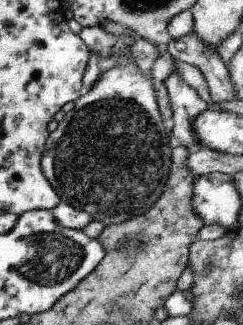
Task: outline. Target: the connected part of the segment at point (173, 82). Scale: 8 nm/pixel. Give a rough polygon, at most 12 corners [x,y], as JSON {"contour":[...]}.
{"contour":[[177,69],[163,80],[172,134],[190,152],[201,149],[191,124],[207,105]]}

